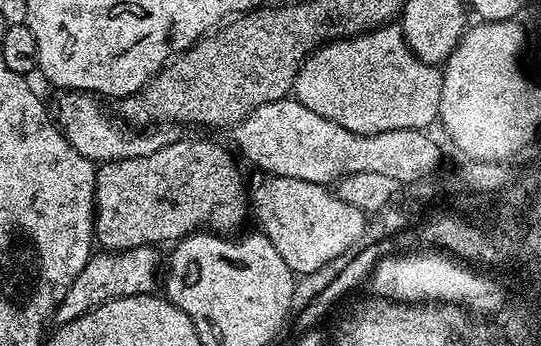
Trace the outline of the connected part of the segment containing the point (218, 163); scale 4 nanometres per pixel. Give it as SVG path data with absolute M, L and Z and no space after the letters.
M194 137L191 141L179 139L170 145L160 147L160 151L152 151L152 155L140 155L132 159L120 159L119 161L108 161L99 164L96 169L96 195L94 196L94 236L97 244L106 251L117 251L119 249L131 249L141 245L161 246L161 241L177 243L184 237L190 236L195 231L210 230L219 235L230 235L248 221L248 185L242 181L242 173L238 170L239 158L229 148L225 149L218 141L205 141L202 137Z

